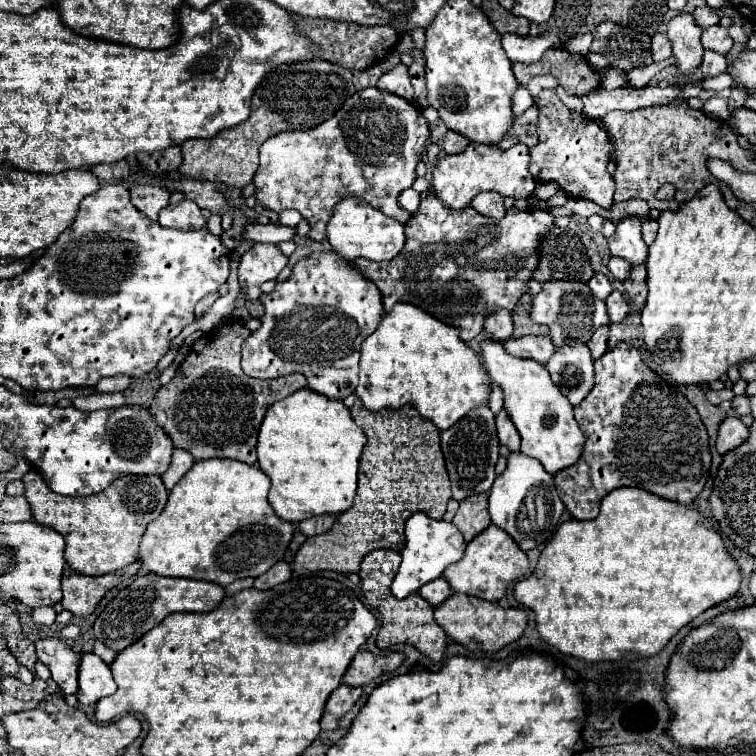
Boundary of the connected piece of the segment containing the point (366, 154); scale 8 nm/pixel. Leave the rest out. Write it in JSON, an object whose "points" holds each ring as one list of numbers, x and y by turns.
{"points":[[373,87,361,89,321,127,285,131,261,145,261,163,253,179,257,201,277,213,297,209,311,223,309,237,313,241,325,239,333,207,347,197,359,197,399,223,407,223,411,213,399,207,397,197,417,177,415,165,427,139,427,121,413,103]]}

